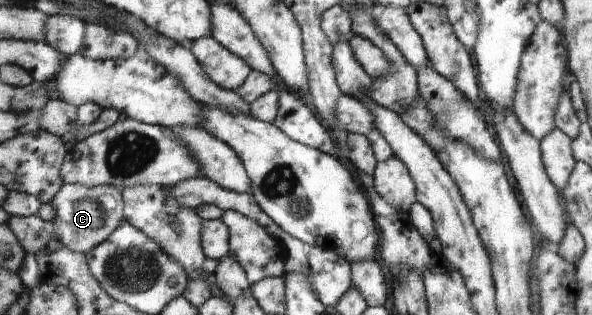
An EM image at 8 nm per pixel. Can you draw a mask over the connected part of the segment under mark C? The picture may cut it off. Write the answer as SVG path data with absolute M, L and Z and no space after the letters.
M67 184L49 202L55 210L53 223L62 247L86 254L92 247L104 242L113 230L123 222L123 196L121 190L112 185L85 187Z

